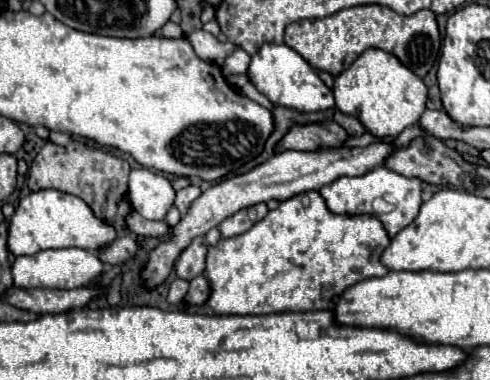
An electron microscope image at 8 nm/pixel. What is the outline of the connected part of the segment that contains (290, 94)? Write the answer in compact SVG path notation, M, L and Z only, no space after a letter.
M263 44L259 52L253 54L247 76L253 86L277 106L295 108L299 112L321 112L335 106L333 92L323 84L319 74L287 44Z

